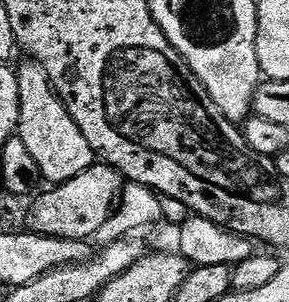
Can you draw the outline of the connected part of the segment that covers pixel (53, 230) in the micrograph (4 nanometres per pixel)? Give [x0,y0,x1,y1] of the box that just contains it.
[28,163,123,241]

